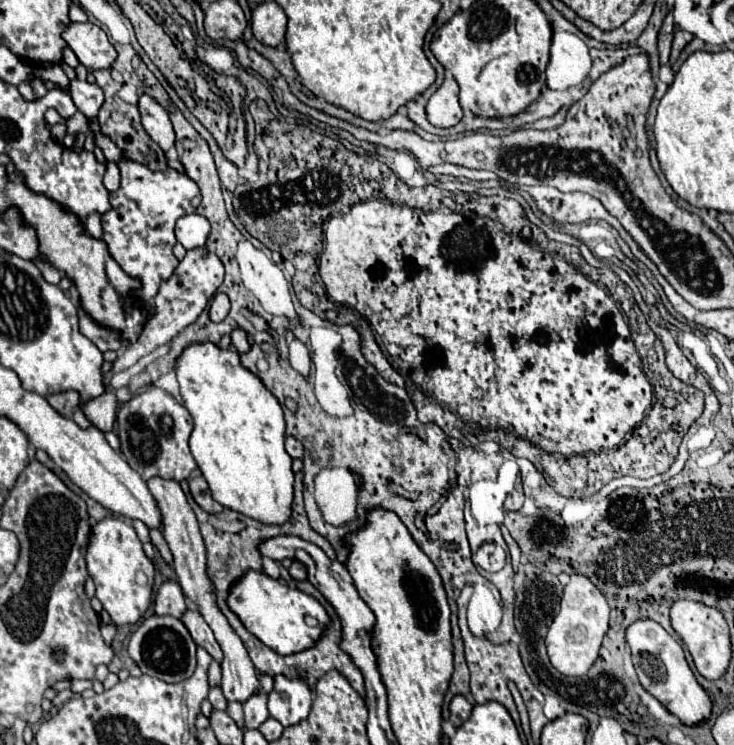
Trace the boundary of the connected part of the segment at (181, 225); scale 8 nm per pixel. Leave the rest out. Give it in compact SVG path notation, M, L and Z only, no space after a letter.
M192 213L192 215L178 219L176 223L176 239L178 243L184 245L184 249L204 247L208 235L210 235L210 223L202 215Z

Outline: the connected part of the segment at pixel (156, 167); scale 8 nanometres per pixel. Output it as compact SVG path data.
M100 69L100 71L92 71L92 75L96 77L98 87L104 91L104 105L100 109L98 121L100 121L100 133L110 137L118 149L122 149L130 159L136 159L138 163L144 163L146 167L152 167L152 171L160 171L160 167L166 167L166 157L164 151L160 151L160 147L156 147L156 143L152 143L150 135L144 131L142 123L140 123L140 113L136 105L130 105L126 101L122 101L118 97L118 89L120 83L116 83L110 75L110 71Z

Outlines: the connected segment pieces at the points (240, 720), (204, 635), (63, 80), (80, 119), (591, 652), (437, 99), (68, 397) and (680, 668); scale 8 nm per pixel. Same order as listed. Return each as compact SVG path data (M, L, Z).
M228 701L226 713L234 719L234 723L236 723L240 729L244 729L244 713L242 713L242 703L238 703L238 701Z
M186 609L186 613L180 617L180 621L190 631L194 643L204 647L216 661L220 661L220 645L216 643L208 623L204 623L204 619L200 619L200 613L196 609Z
M50 63L50 65L38 65L36 69L34 69L34 75L38 75L38 77L42 77L44 81L54 81L54 83L58 83L58 85L62 85L62 87L68 87L68 77L66 77L66 73L60 69L60 65L56 65L56 63Z
M76 111L68 121L66 121L66 125L68 125L68 133L70 135L76 135L76 133L88 133L88 119L84 119L84 115L80 115L80 111Z
M570 575L564 585L560 613L556 615L548 637L548 655L562 675L584 675L598 657L602 637L608 631L608 603L596 585L584 575Z
M446 75L440 89L426 103L428 121L436 127L452 127L462 119L462 107L458 103L458 83L452 75Z
M62 391L46 397L48 403L64 417L72 417L74 409L80 405L80 393L78 391Z
M652 619L634 621L626 627L626 643L642 687L650 691L672 715L676 715L684 725L696 725L710 717L712 703L708 693L698 685L694 673L690 671L682 645L668 631L664 631L660 623Z

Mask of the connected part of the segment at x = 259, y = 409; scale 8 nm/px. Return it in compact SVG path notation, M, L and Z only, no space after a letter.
M214 343L188 345L176 359L174 371L180 383L180 395L184 399L184 405L194 419L190 449L204 479L210 485L212 497L224 507L240 511L242 515L248 515L256 521L272 525L286 523L294 495L294 473L292 457L284 449L284 413L274 393L262 383L258 375L254 375L240 363L238 351L222 349Z

